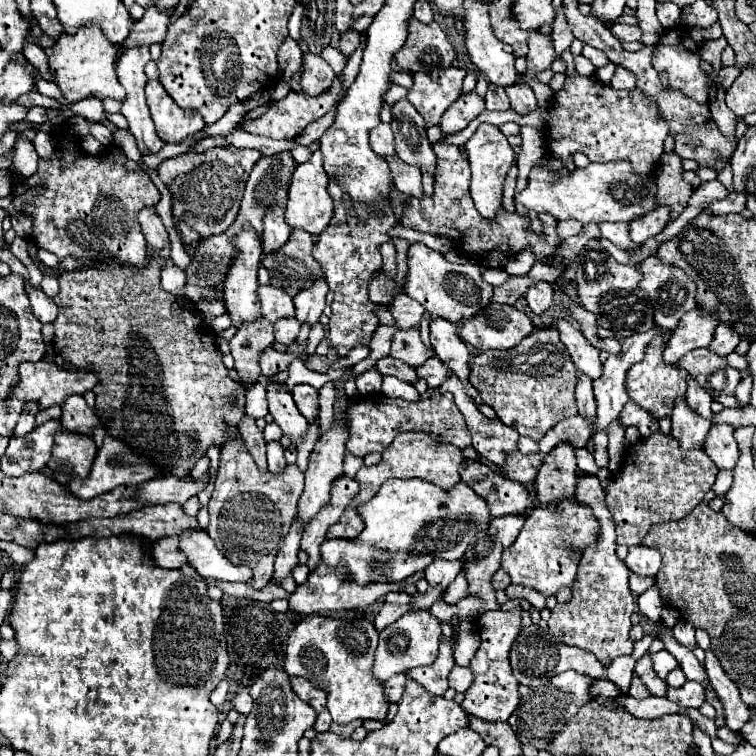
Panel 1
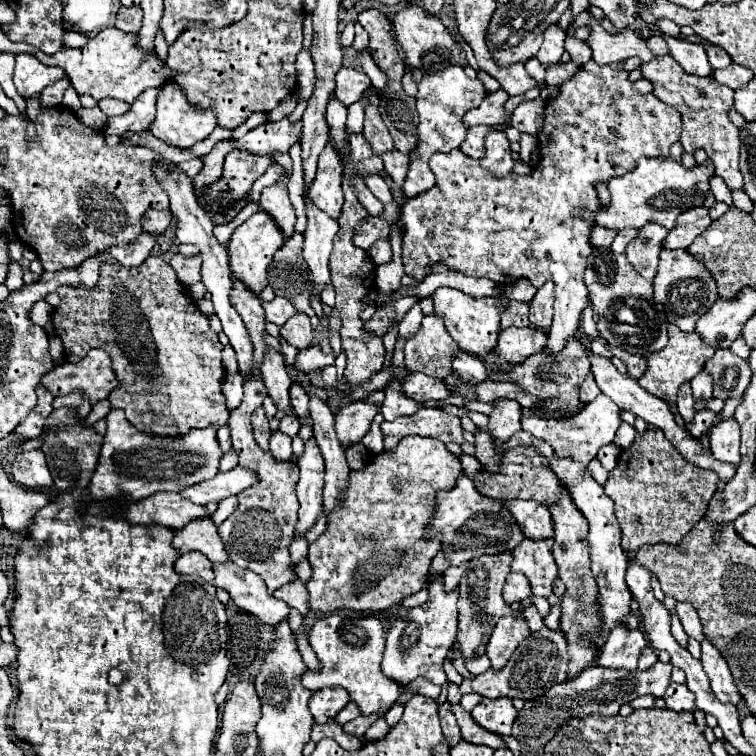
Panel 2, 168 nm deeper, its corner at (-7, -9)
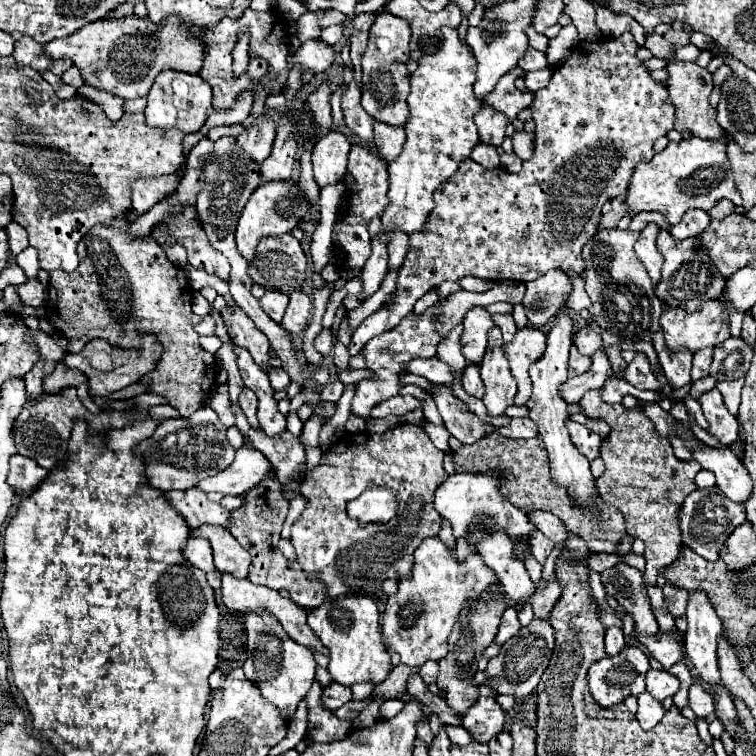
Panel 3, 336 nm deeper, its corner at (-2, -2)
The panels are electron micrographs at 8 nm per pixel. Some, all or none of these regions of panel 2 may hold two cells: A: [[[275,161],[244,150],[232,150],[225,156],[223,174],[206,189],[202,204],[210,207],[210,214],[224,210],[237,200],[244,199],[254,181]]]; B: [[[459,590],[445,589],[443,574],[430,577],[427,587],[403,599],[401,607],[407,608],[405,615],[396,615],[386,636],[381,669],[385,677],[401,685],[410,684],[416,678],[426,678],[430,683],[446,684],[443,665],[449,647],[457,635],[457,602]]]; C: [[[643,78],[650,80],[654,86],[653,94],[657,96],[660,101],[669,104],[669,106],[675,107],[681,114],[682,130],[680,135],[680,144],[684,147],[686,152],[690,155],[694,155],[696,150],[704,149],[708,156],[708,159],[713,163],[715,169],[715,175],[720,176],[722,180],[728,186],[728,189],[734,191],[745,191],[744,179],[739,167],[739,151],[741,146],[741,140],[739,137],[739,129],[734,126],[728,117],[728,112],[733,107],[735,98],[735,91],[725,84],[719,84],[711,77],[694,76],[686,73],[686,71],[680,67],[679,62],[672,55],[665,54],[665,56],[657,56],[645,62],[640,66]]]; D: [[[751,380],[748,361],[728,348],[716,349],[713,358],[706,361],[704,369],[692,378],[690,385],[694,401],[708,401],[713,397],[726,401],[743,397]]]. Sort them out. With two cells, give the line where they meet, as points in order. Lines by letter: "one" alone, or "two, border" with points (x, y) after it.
A: one
B: two, border (427, 587), (427, 599), (408, 609)
C: one
D: two, border (704, 369), (712, 378), (713, 396)

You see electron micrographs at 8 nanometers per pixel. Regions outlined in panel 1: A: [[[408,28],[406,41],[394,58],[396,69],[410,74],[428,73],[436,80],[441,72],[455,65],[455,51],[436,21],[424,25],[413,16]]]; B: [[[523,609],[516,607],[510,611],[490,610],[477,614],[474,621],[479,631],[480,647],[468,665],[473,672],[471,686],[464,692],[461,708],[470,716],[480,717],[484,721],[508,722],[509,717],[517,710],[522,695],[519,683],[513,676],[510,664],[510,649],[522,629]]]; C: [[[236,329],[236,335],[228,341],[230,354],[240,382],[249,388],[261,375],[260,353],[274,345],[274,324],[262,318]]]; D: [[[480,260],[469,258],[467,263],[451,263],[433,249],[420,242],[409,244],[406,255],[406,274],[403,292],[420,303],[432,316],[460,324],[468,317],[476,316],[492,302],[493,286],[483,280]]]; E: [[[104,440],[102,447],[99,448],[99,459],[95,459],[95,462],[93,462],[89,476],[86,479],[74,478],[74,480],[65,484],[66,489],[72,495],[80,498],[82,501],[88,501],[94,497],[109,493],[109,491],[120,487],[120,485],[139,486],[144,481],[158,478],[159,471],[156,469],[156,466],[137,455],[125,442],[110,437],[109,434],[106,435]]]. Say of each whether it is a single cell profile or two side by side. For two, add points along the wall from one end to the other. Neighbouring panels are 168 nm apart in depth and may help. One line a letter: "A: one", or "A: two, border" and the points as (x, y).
A: one
B: one
C: one
D: one
E: one

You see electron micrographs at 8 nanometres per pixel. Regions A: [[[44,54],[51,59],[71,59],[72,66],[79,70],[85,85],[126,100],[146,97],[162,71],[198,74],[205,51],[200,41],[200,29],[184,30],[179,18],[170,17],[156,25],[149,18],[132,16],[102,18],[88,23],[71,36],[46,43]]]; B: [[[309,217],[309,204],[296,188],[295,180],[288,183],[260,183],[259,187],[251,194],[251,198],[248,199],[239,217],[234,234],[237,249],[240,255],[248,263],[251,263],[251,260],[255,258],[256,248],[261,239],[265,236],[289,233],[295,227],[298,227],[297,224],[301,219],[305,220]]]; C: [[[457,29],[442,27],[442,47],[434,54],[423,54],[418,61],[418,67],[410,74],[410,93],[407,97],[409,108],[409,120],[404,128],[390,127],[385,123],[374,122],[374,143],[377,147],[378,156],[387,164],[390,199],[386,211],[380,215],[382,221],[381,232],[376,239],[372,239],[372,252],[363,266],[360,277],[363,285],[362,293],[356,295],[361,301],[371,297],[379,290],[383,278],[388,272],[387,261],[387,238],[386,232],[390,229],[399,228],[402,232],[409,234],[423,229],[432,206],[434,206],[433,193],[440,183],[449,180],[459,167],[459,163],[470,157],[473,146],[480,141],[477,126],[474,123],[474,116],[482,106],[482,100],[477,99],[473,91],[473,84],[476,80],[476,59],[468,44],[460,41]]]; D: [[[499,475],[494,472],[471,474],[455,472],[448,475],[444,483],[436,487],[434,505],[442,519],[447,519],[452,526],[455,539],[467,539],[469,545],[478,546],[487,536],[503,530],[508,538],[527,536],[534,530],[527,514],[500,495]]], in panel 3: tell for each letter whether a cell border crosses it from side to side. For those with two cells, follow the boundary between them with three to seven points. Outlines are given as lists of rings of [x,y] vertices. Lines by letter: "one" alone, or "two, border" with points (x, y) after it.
A: one
B: one
C: two, border (404, 128), (405, 139), (402, 150), (393, 161), (387, 164)
D: one

